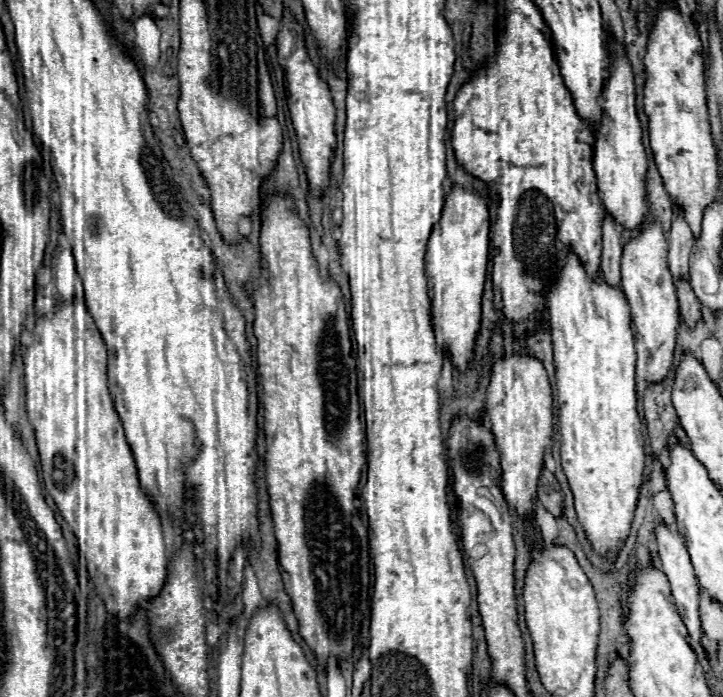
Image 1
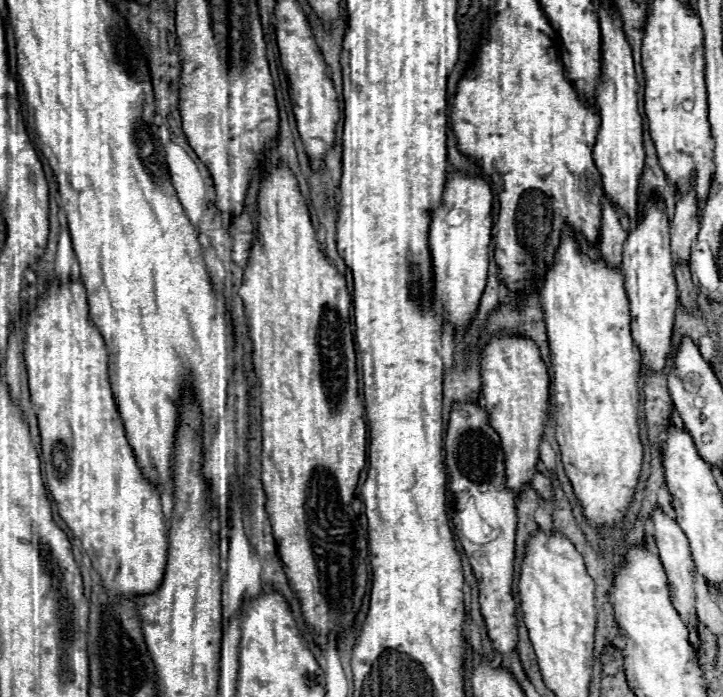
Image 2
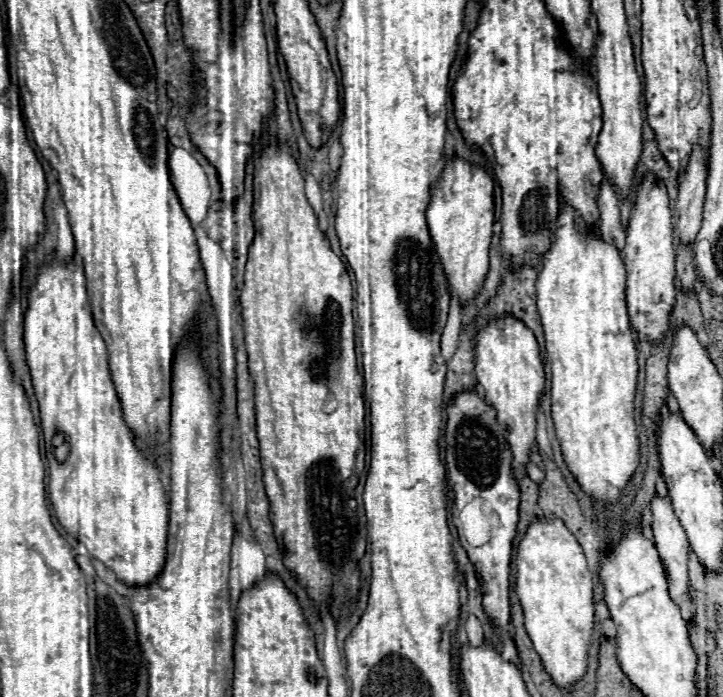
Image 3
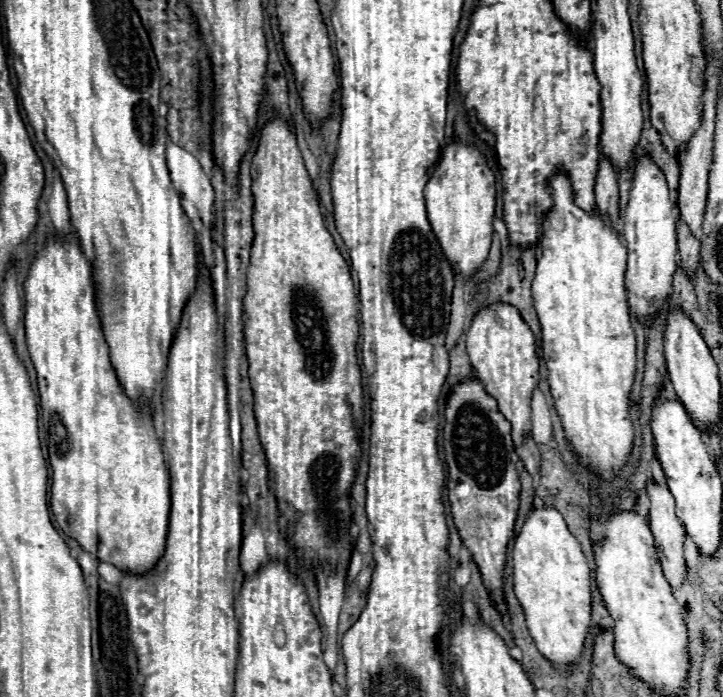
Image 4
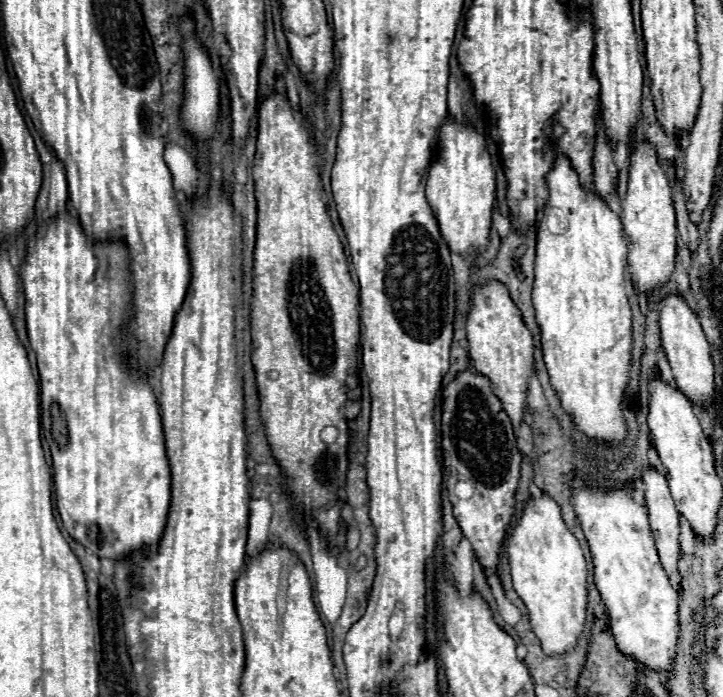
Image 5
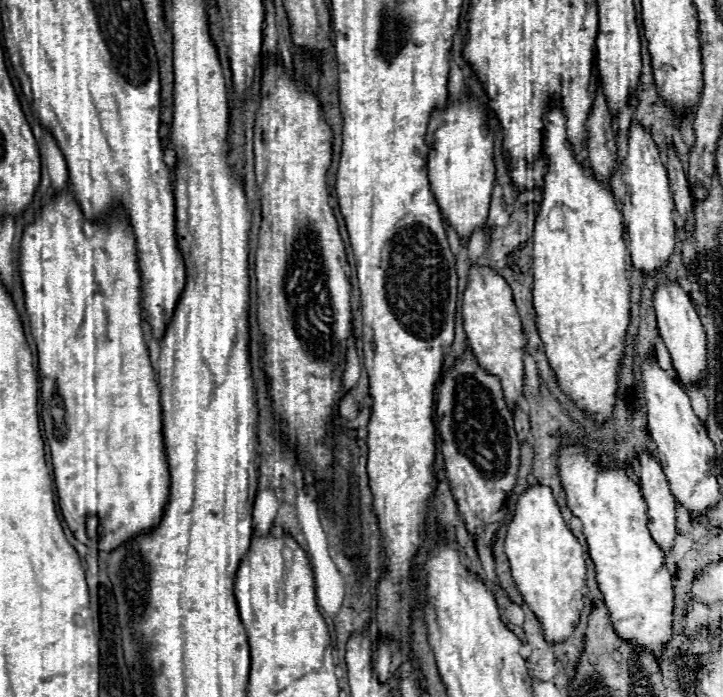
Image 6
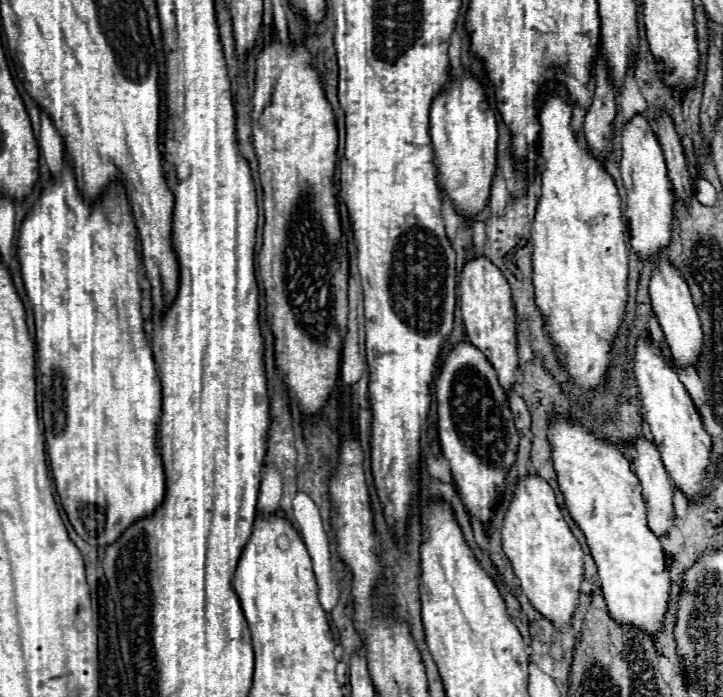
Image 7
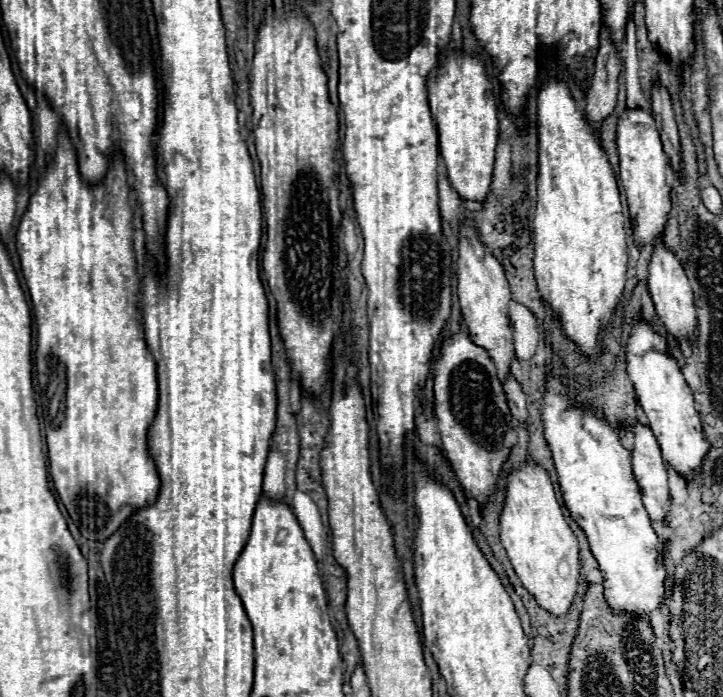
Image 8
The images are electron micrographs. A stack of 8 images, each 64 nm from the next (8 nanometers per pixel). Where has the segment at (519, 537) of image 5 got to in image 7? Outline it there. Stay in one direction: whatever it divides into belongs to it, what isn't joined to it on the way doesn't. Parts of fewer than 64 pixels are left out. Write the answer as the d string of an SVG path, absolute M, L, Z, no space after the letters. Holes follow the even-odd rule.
M526 476L516 484L502 526L502 548L512 562L514 574L530 604L556 630L568 626L578 610L580 584L584 578L584 552L564 522L554 490L540 476Z

